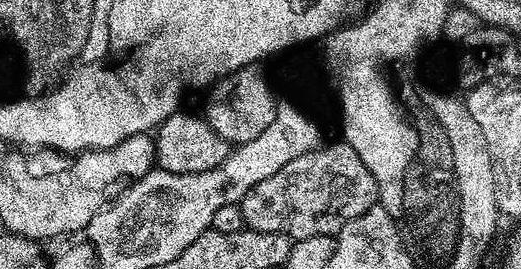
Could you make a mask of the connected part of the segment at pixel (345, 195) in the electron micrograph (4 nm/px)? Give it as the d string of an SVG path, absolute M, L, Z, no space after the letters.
M337 140L329 146L327 143L321 145L319 150L311 150L298 156L298 160L290 160L290 164L282 164L282 168L274 172L274 176L266 176L266 180L254 184L254 188L250 188L239 205L247 229L287 234L295 240L319 234L335 235L341 226L377 205L379 196L380 189L376 186L374 176L366 168L366 164L362 164L358 152L354 152L354 148L350 148L347 142Z

